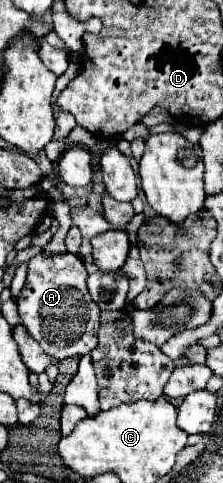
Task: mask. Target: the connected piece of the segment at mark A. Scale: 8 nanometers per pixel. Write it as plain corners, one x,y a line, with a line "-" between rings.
69,251
53,257
37,255
29,261
27,281
17,297
19,315
29,335
57,361
75,355
83,357
97,347
95,331
87,331
85,325
99,325
99,309
93,305
85,281
85,263

